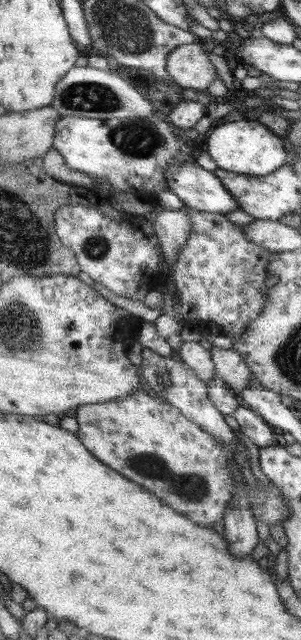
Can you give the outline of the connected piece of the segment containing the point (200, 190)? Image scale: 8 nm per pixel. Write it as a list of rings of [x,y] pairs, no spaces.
[[[196,162],[174,164],[168,168],[166,175],[170,190],[176,193],[188,208],[225,215],[241,209],[240,201],[226,187],[222,177]]]

